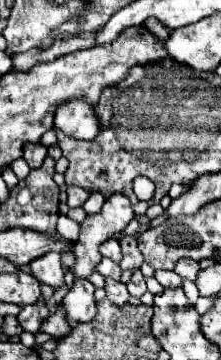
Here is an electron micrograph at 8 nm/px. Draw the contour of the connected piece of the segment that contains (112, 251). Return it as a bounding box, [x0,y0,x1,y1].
[99,239,122,263]

